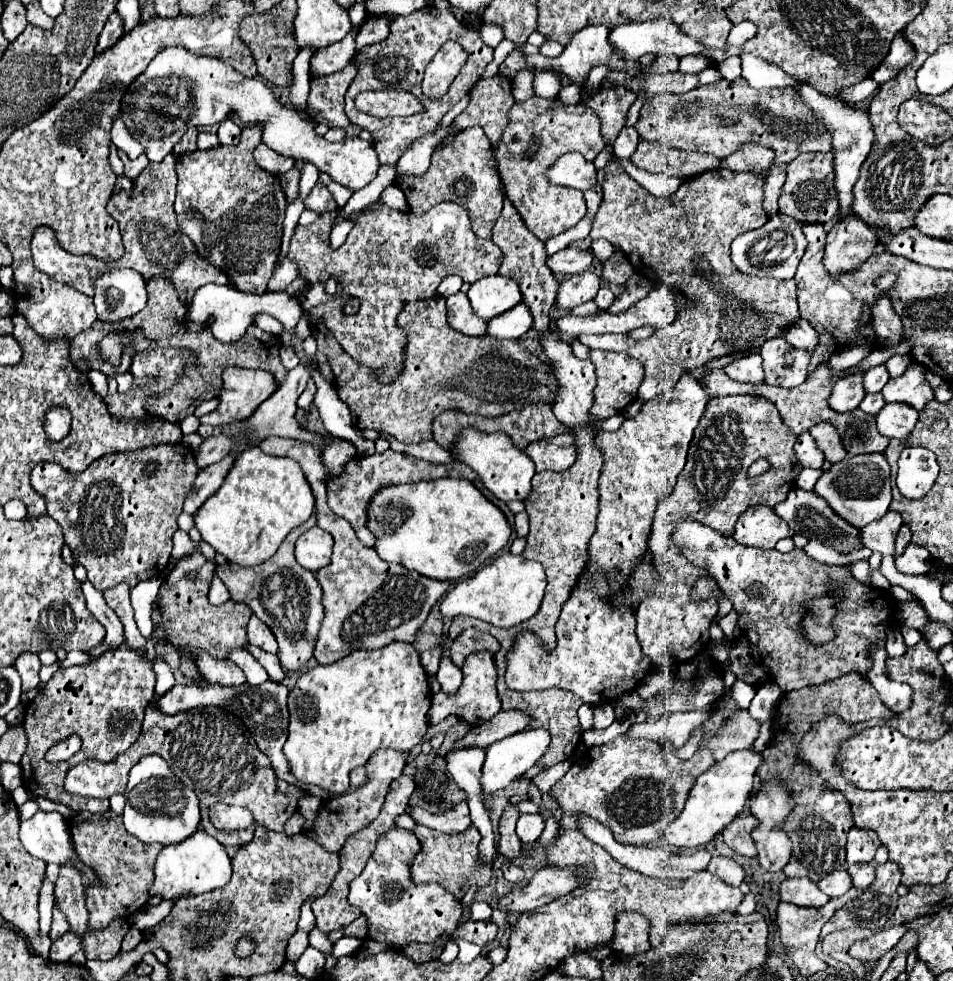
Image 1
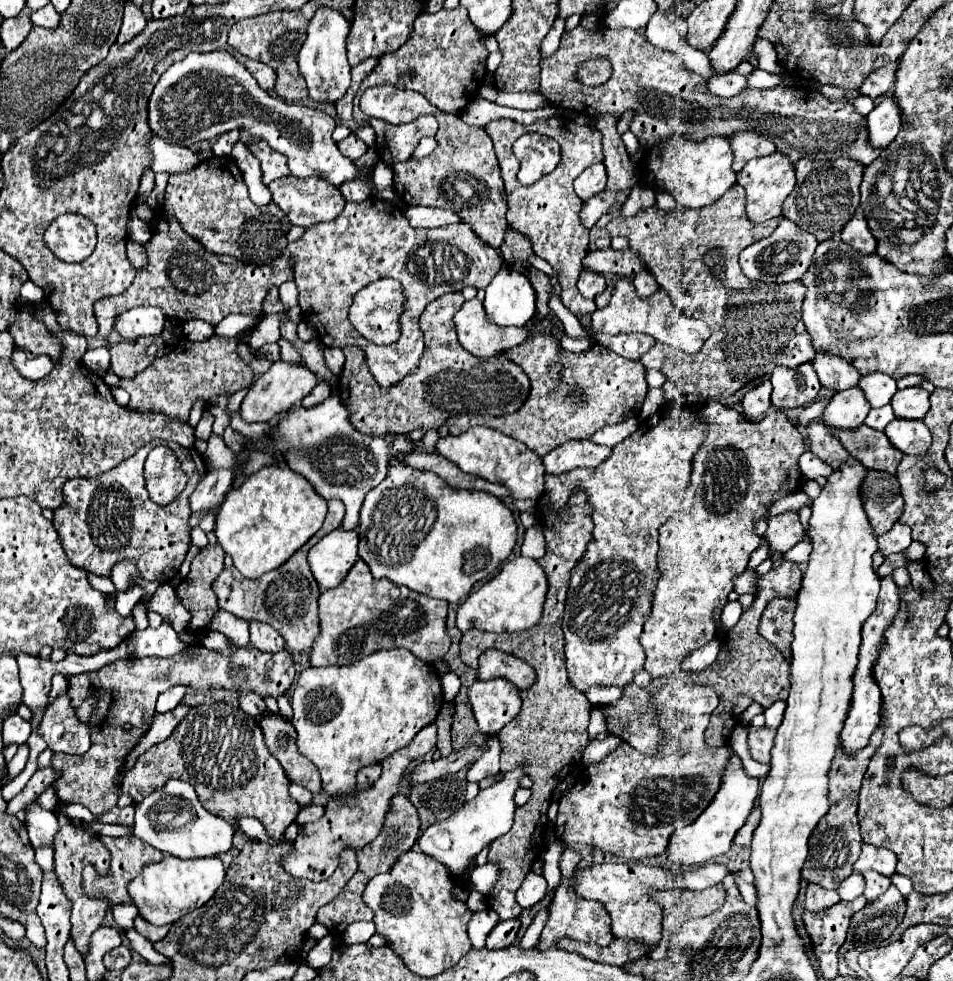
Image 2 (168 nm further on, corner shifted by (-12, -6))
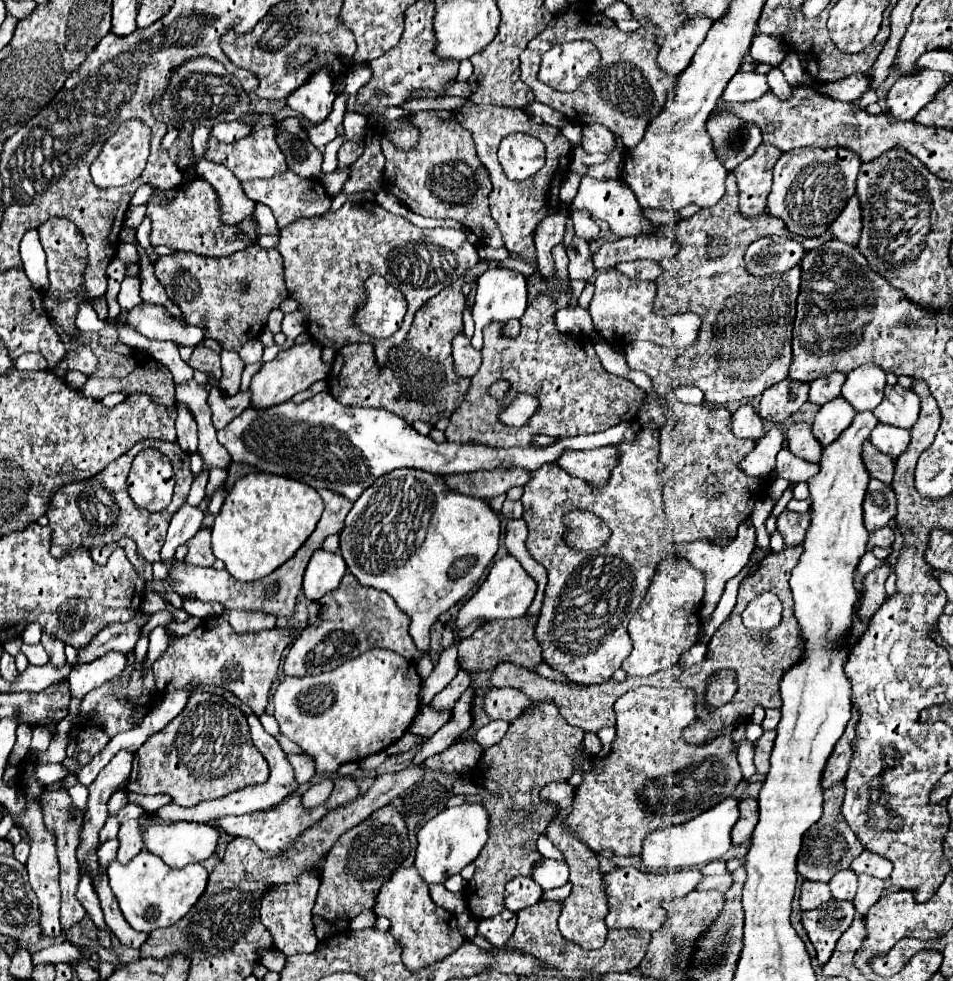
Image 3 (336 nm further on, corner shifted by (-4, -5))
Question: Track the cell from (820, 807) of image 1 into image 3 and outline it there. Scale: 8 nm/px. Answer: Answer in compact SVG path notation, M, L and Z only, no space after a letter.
M838 783L824 791L822 819L816 825L812 825L812 829L806 831L806 835L802 839L802 849L798 853L798 873L804 879L828 883L836 871L848 869L850 863L864 851L864 847L860 845L860 841L856 839L856 835L852 833L852 829L848 827L848 823L842 817L842 811L840 811L842 801L844 801L844 783Z

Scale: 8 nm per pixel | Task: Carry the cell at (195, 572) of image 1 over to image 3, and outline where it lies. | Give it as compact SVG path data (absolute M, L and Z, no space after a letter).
M202 527L186 545L188 545L186 563L200 565L200 567L210 567L216 561L214 553L212 553L212 547L210 547L210 529Z

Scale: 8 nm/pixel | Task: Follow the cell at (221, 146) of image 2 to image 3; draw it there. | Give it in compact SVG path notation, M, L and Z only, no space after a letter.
M226 121L226 123L216 123L212 127L212 135L216 135L216 139L226 141L226 143L234 143L238 139L244 139L252 133L254 123L246 123L246 121Z

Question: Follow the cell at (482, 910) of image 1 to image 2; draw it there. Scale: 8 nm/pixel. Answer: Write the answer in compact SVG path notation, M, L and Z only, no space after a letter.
M472 890L470 892L470 896L468 896L468 908L472 910L472 912L482 912L482 910L486 910L488 908L488 904L486 904L486 900L484 900L484 896L480 894L480 892L476 892L476 890Z

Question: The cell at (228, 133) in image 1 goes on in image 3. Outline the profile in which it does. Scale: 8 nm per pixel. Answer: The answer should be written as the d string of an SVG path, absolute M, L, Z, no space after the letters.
M262 203L256 205L256 223L258 223L258 231L264 235L278 235L280 233L272 211L268 211L268 207L264 207Z

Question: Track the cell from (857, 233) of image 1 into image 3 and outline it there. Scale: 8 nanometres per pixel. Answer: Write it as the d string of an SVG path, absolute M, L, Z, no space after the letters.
M852 195L848 199L848 205L844 207L844 211L838 215L836 223L832 223L828 231L832 231L832 235L836 235L836 239L844 243L852 243L852 245L858 243L862 231L862 211L860 211L858 195Z

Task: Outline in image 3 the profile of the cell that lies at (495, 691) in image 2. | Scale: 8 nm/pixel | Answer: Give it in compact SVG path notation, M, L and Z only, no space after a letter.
M492 689L484 699L484 709L492 719L504 719L512 723L518 719L534 701L518 689Z

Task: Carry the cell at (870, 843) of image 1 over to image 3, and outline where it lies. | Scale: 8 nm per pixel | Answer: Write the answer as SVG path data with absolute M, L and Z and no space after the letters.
M862 851L858 855L856 861L852 861L852 871L856 875L860 873L866 873L866 875L872 875L872 877L878 877L878 879L888 879L890 873L892 873L892 863L876 853L870 853L870 851Z

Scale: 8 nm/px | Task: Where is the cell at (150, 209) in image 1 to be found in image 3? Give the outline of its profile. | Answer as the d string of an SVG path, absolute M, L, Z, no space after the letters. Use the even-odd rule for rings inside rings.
M250 245L224 259L178 251L170 257L160 257L160 263L156 263L156 277L170 301L180 307L184 321L204 327L204 337L218 341L222 349L228 351L240 351L246 341L256 339L266 327L270 311L278 309L288 297L282 255L276 249L264 249L260 245ZM240 281L248 281L246 293L238 293Z

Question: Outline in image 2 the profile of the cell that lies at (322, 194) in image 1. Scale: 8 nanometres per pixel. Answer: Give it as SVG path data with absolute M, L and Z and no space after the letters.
M290 174L286 178L270 182L268 188L272 192L272 200L288 214L290 222L298 224L298 226L306 226L306 228L312 224L318 224L318 222L334 220L346 204L342 192L334 184L328 184L326 180L320 180L314 176L312 178L296 178Z

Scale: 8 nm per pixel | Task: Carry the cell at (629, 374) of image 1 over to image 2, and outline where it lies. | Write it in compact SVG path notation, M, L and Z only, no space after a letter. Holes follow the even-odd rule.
M532 334L524 344L506 350L506 356L520 364L532 382L532 392L526 404L512 416L452 416L446 420L450 434L462 434L472 426L482 424L524 442L538 456L546 456L552 448L568 440L590 438L606 424L624 422L626 418L632 418L634 412L640 414L644 396L648 392L646 368L640 364L640 360L622 358L600 344L594 344L584 354L562 354L556 336ZM572 392L584 392L584 404L576 404L576 396L572 396Z

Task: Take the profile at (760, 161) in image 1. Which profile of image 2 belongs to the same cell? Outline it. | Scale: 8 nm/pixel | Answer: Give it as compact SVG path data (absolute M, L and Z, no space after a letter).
M736 132L730 140L730 148L734 152L734 172L740 172L752 158L770 156L776 152L776 146L770 140L754 132Z

